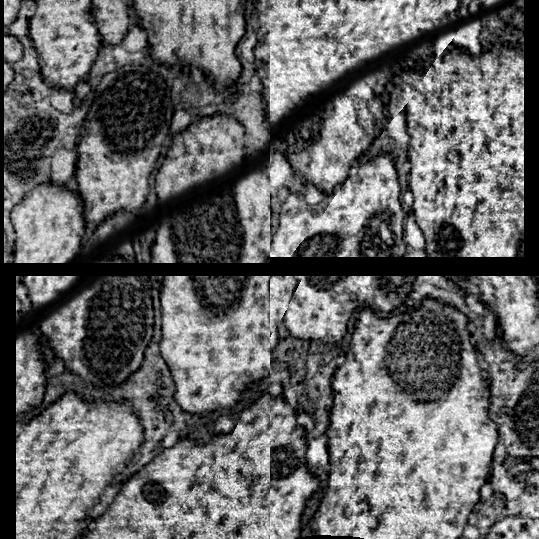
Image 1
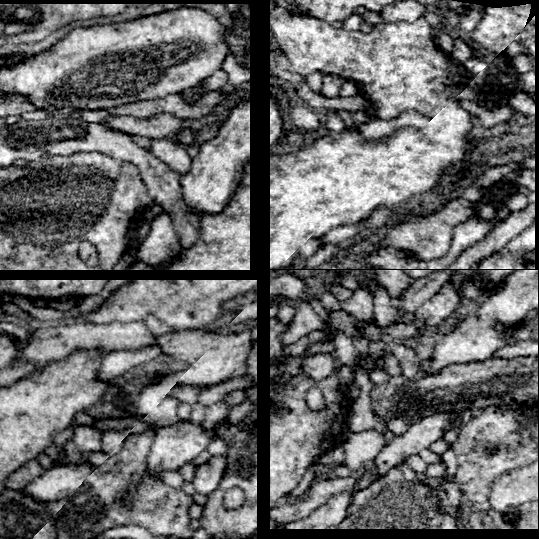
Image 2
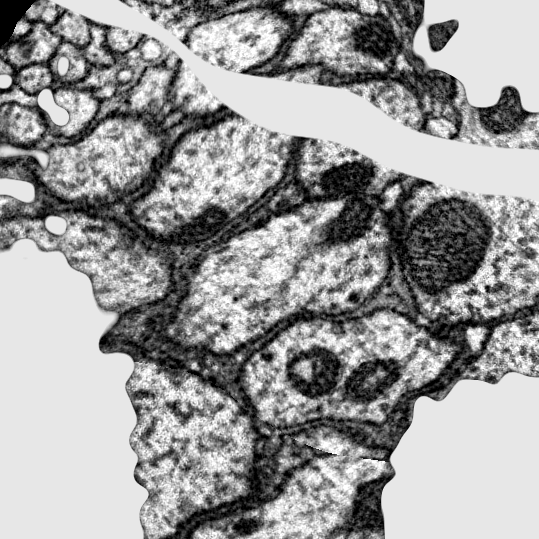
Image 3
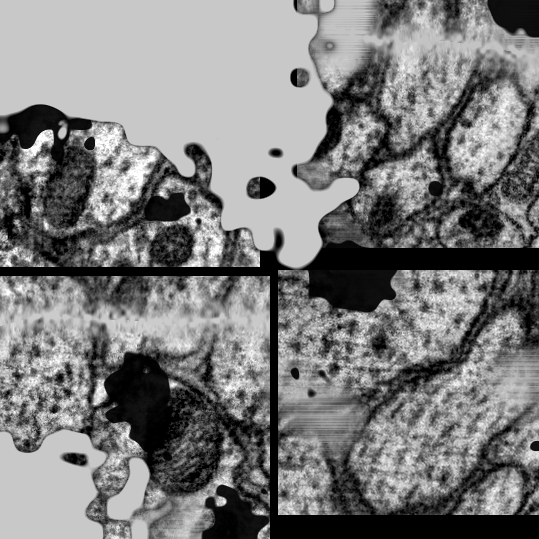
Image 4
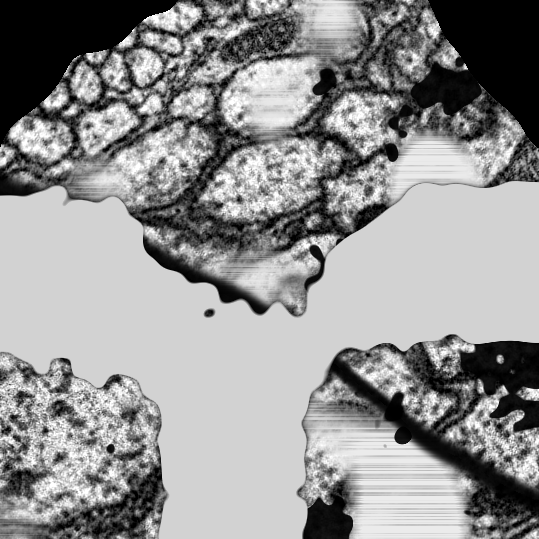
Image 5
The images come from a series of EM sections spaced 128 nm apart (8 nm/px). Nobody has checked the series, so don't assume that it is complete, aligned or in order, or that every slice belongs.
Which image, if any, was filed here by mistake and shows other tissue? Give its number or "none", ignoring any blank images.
2

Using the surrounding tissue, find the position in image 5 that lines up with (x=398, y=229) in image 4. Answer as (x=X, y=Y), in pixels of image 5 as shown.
(x=385, y=98)

